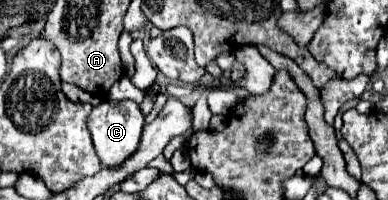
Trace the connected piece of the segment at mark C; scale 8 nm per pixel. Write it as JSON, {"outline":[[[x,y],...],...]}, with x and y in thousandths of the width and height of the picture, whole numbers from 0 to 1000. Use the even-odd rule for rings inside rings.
{"outline":[[[265,500],[255,530],[240,540],[224,630],[240,680],[245,760],[271,840],[302,840],[317,830],[317,810],[353,760],[353,730],[363,720],[363,670],[369,670],[369,570],[353,510],[343,500]]]}

